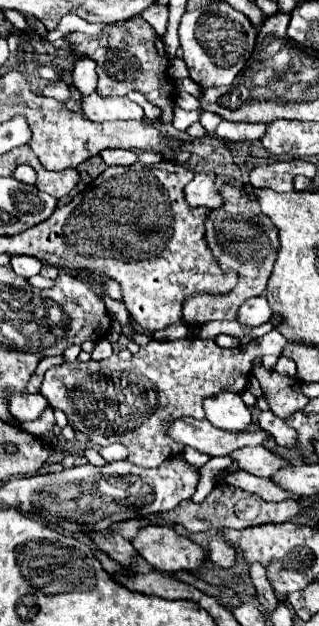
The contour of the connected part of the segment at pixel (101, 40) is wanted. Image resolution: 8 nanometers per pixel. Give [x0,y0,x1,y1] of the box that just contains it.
[64,17,176,123]

